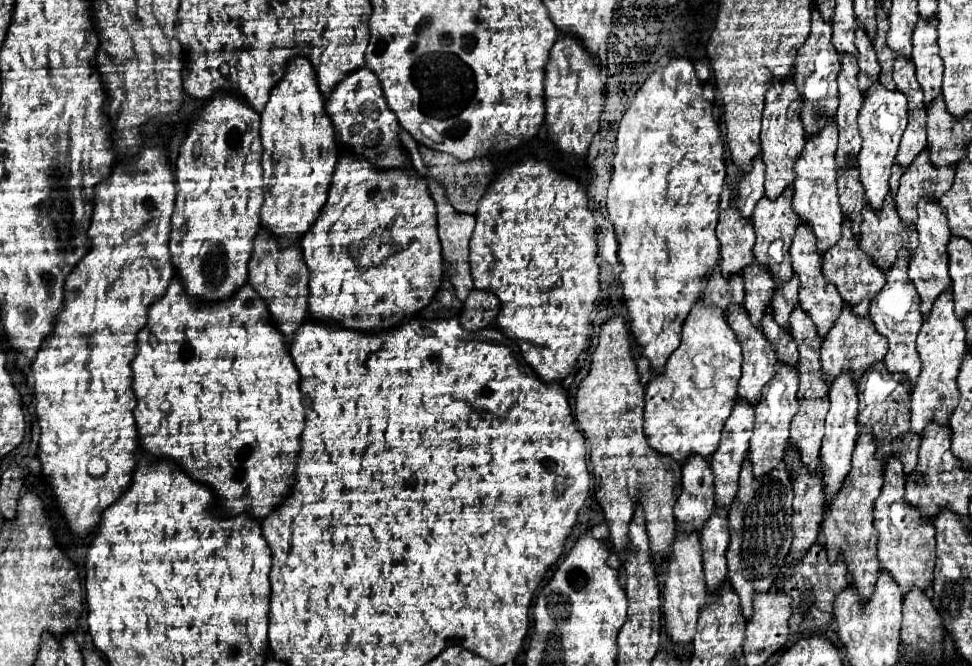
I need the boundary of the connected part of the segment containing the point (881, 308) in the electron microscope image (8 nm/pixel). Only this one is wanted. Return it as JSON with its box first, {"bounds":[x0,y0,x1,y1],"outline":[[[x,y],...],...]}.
{"bounds":[868,269,924,383],"outline":[[[892,269],[886,271],[886,285],[880,289],[880,293],[870,303],[868,317],[874,321],[876,331],[882,333],[888,339],[888,353],[884,357],[884,365],[890,373],[906,373],[910,377],[910,383],[916,383],[916,377],[920,373],[920,359],[916,353],[916,335],[922,327],[924,315],[920,313],[920,299],[916,293],[914,283],[908,279],[906,269]]]}

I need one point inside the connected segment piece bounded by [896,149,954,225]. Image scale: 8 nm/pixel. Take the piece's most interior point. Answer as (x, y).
(922, 178)

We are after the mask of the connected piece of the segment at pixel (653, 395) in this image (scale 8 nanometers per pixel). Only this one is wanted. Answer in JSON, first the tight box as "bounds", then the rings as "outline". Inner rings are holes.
{"bounds":[644,299,742,463],"outline":[[[698,299],[682,325],[682,341],[678,349],[668,357],[662,371],[652,369],[652,377],[646,385],[644,433],[648,435],[650,447],[654,447],[660,453],[672,455],[678,463],[684,463],[692,453],[710,459],[710,455],[716,451],[720,443],[722,425],[736,403],[740,365],[742,365],[742,347],[738,343],[738,337],[726,323],[726,313],[720,307],[704,305],[704,301]]]}

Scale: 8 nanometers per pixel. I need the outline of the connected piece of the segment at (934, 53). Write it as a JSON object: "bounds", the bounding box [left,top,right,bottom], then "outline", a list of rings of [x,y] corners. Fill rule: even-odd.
{"bounds":[912,19,942,105],"outline":[[[918,19],[912,33],[912,61],[916,65],[916,77],[924,91],[924,103],[928,105],[942,85],[942,59],[936,43],[936,19]]]}

